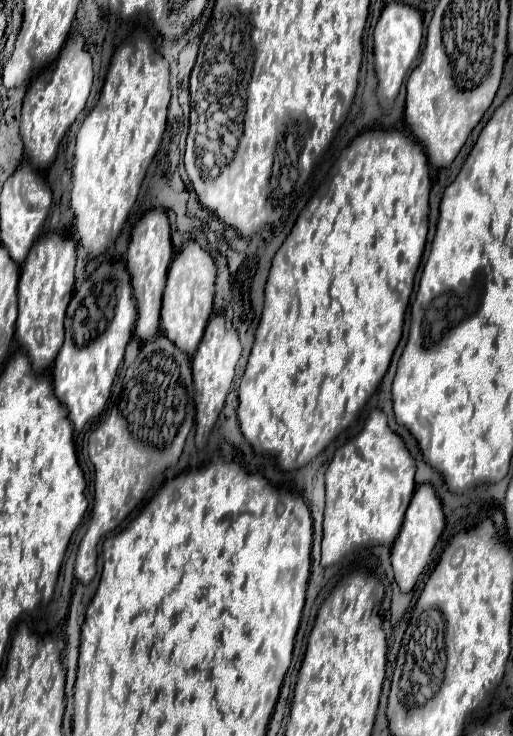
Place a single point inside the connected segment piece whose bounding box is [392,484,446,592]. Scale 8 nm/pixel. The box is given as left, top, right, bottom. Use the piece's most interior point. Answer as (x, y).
(424, 522)

